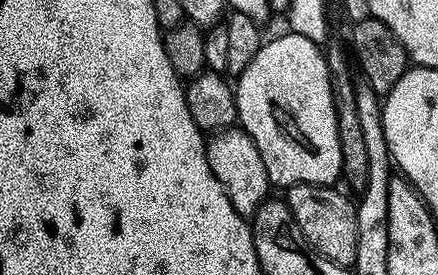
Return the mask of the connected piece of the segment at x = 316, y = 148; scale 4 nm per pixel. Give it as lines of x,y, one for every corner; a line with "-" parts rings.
290,31
260,47
257,56
234,80
238,126
253,137
265,161
265,173
276,188
286,189
294,183
308,183
318,187
334,184
342,176
341,144
338,140
337,113
334,112
333,96
330,92
329,69
320,44

